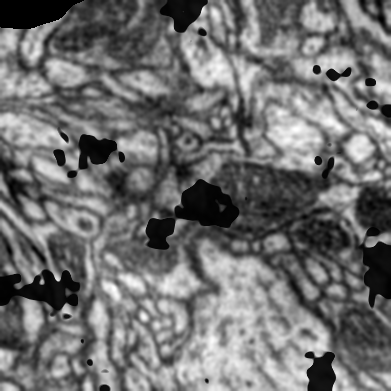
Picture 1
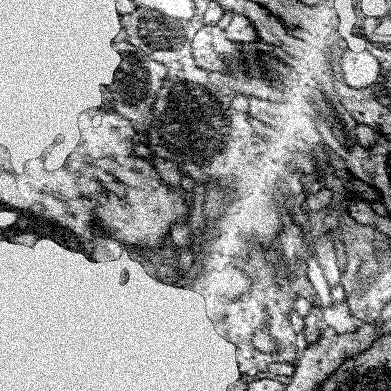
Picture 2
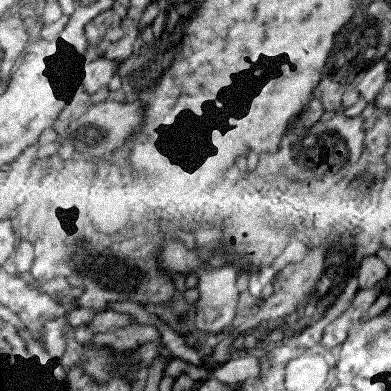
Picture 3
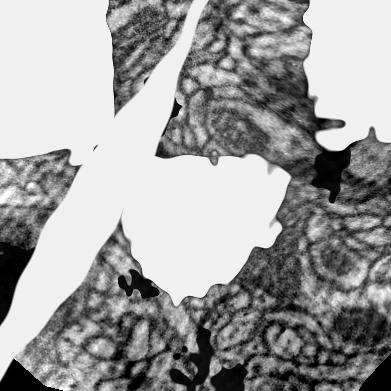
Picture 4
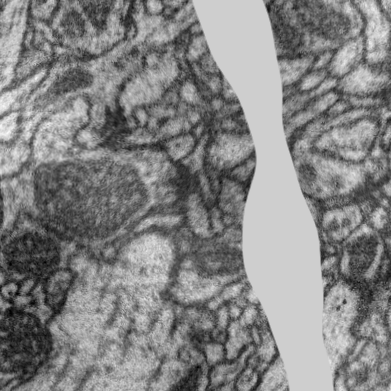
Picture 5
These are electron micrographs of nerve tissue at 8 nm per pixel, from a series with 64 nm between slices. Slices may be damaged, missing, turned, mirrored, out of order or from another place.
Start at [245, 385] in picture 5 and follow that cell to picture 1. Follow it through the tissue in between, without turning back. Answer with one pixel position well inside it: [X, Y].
[138, 389]

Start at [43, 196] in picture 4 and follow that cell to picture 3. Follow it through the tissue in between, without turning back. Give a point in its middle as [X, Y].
[50, 339]

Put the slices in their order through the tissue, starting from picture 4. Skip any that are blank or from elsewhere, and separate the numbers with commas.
4, 1, 5, 2, 3

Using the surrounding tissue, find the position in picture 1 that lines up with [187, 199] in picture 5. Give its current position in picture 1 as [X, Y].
[176, 193]

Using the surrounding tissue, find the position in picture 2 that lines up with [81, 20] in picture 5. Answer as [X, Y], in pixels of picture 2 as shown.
[366, 76]

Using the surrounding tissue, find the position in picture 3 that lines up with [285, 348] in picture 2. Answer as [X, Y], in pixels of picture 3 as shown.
[42, 263]

